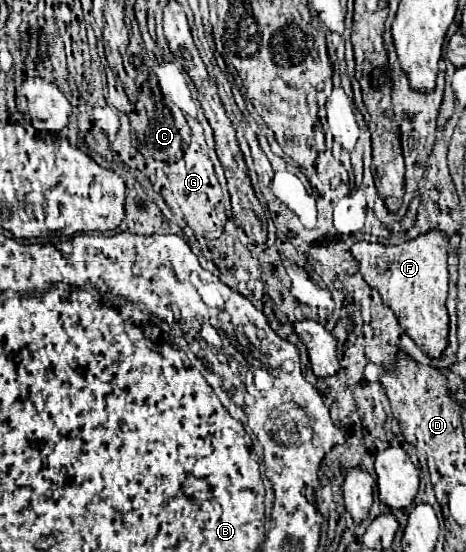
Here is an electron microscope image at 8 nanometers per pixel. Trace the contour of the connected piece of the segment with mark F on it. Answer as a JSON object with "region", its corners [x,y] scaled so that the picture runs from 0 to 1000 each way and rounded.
{"region":[[[921,418],[891,437],[852,447],[783,444],[783,437],[753,447],[753,462],[766,469],[770,495],[783,513],[818,534],[822,549],[848,567],[856,589],[891,618],[891,625],[933,650],[942,650],[964,625],[964,571],[955,560],[964,513],[959,444],[964,440],[946,418]]]}

